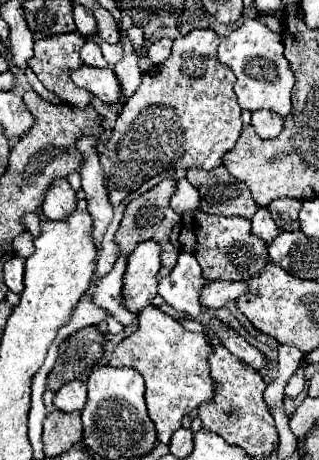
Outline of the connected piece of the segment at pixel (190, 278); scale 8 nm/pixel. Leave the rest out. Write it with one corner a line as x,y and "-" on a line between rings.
182,250
178,254
174,270
158,282
158,294
174,310
186,312
192,318
196,318
202,308
198,302
198,296
204,284
206,280
202,278
202,270
196,256

